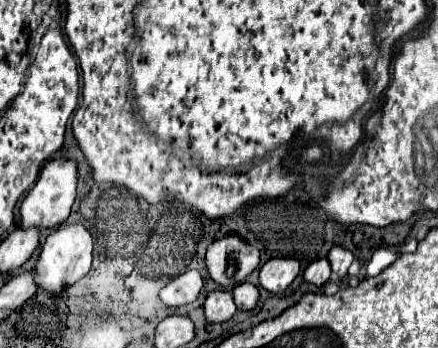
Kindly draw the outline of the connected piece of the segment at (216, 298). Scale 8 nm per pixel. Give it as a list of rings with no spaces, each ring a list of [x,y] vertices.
[[[224,290],[210,292],[204,302],[204,312],[206,312],[206,320],[214,324],[230,320],[236,314],[236,304],[232,300],[232,294]]]

